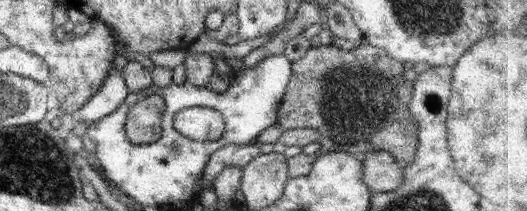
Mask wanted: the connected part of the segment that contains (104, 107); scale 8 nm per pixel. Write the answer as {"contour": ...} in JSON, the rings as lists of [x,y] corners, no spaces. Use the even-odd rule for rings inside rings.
{"contour":[[[114,68],[108,72],[102,87],[84,104],[74,116],[78,121],[89,121],[94,123],[107,115],[113,114],[128,95],[128,86],[120,70]]]}

